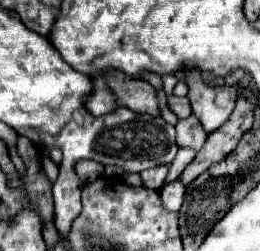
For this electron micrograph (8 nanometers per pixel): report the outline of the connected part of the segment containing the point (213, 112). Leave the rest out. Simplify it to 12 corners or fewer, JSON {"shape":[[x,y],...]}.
{"shape":[[185,70],[193,114],[211,134],[231,116],[237,86],[209,88]]}

